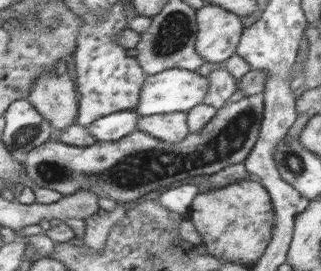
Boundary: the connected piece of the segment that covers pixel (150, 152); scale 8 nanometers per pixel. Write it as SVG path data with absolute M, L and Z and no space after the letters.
M257 93L228 103L200 132L187 134L177 144L135 131L113 142L95 141L86 147L47 140L20 157L30 184L57 190L63 195L89 189L98 194L97 198L108 196L116 202L128 202L183 178L215 174L227 166L242 163L257 142L264 111L263 93Z

